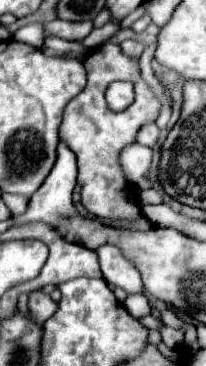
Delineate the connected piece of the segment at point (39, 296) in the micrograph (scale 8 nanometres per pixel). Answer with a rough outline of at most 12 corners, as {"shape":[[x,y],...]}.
{"shape":[[32,291],[28,309],[42,327],[58,303],[42,291]]}

